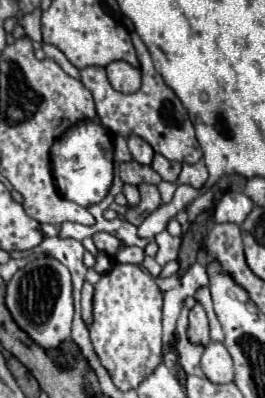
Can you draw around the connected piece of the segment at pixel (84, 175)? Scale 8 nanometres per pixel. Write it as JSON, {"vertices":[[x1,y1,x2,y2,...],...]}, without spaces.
{"vertices":[[84,120,80,124,74,124,60,140,56,140,56,144,52,144,52,152,50,152,52,176,60,196,86,208,102,202,110,192,112,178,114,178,112,152,114,152,112,136,102,124,94,120]]}

